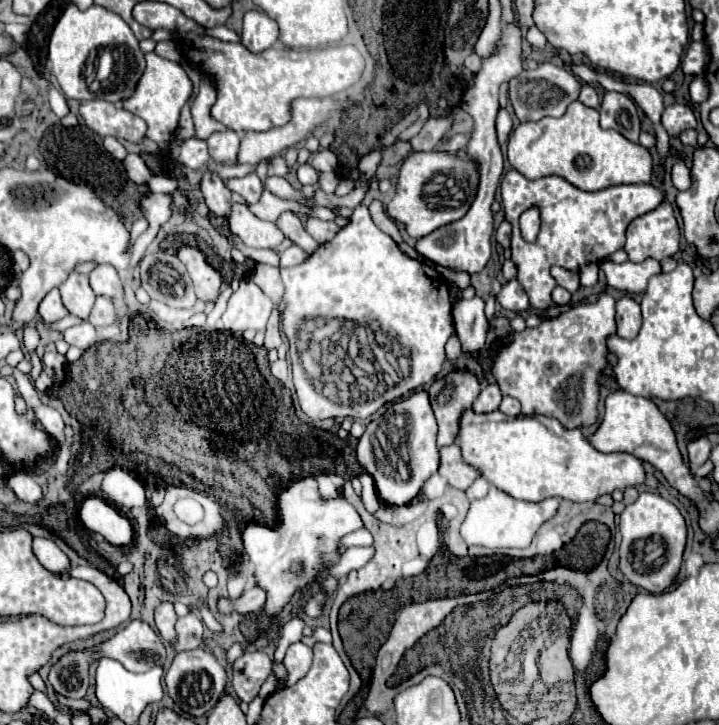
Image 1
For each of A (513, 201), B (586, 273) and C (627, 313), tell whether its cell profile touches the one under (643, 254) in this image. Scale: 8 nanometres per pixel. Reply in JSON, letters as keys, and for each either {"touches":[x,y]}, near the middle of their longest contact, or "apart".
{"A":{"touches":[635,218]},"B":"apart","C":"apart"}

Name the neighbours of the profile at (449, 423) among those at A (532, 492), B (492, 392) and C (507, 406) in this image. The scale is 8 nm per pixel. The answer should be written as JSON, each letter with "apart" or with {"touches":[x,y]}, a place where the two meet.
{"A":{"touches":[458,423]},"B":{"touches":[478,395]},"C":"apart"}

